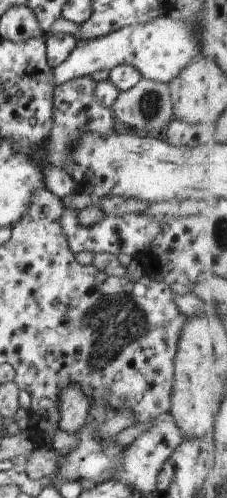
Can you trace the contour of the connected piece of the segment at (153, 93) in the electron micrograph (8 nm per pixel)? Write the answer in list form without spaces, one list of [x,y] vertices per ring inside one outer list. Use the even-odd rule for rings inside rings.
[[[141,78],[133,87],[118,93],[111,112],[129,127],[145,131],[161,127],[163,131],[173,119],[168,83]]]

